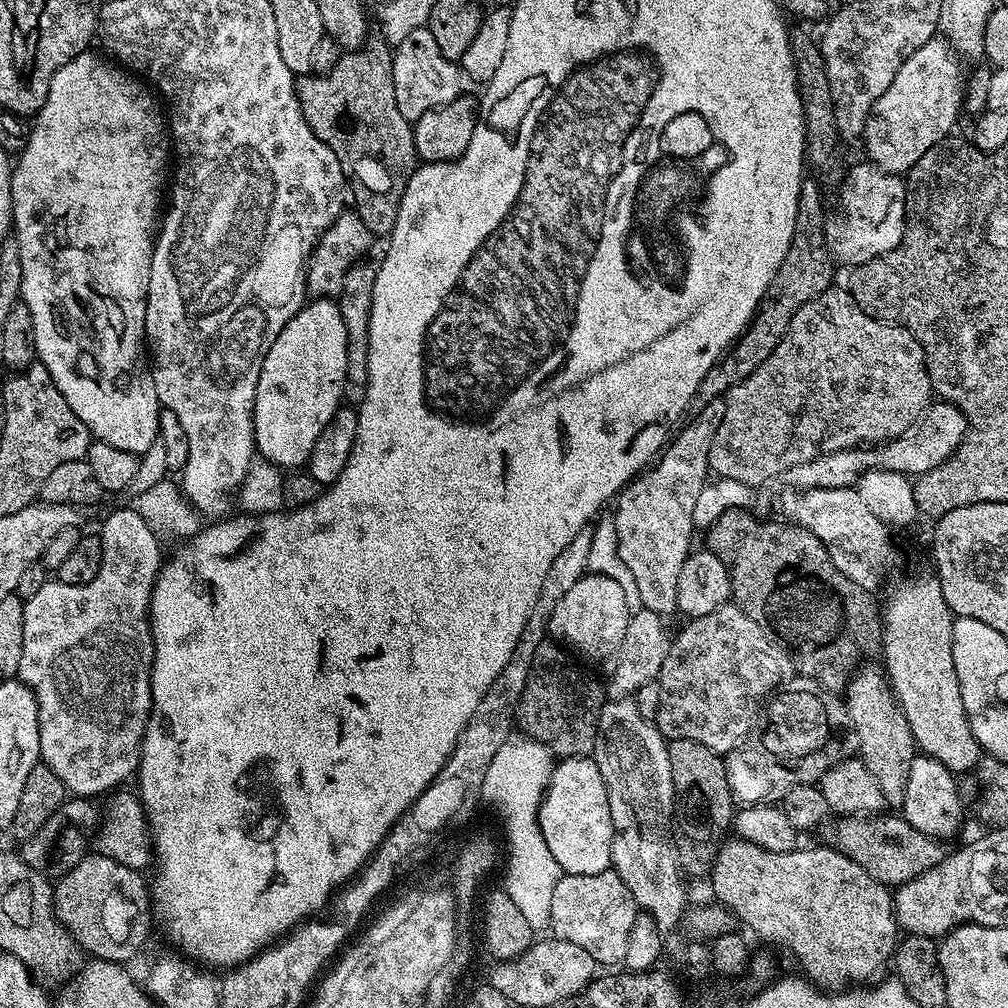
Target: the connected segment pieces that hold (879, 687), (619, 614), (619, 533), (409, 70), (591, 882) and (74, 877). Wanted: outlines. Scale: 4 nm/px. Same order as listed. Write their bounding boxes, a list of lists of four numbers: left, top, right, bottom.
[[846,663,918,806],[547,572,630,661],[612,399,723,612],[392,26,461,122],[548,870,637,965],[52,854,154,962]]

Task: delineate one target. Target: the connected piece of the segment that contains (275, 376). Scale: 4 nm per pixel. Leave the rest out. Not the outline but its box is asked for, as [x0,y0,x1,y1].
[252,298,347,470]

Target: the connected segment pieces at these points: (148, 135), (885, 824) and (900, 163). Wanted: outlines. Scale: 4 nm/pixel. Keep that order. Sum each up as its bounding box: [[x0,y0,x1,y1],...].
[[12,50,170,454],[831,814,946,886],[862,38,966,174]]

